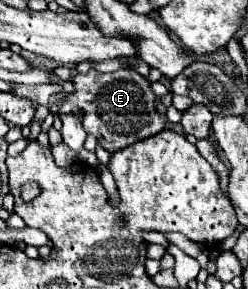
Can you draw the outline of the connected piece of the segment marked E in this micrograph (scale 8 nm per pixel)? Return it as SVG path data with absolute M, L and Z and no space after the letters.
M119 69L115 73L97 73L89 71L85 75L75 75L75 93L59 105L61 113L73 113L77 107L83 111L83 127L87 133L93 133L101 147L109 153L115 153L135 141L157 135L165 129L165 121L155 111L155 95L149 87L149 81L135 73L133 69Z

